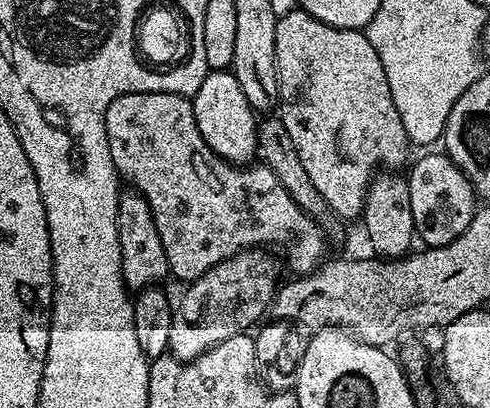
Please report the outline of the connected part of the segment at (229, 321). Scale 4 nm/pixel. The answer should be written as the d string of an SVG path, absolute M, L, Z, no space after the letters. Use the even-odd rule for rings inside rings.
M263 248L240 250L232 258L221 260L216 266L209 268L209 272L205 272L184 289L187 291L180 296L179 303L177 300L173 306L174 314L167 346L173 357L182 362L192 362L209 348L221 344L221 340L229 340L229 336L237 336L250 331L264 317L262 314L266 310L268 313L277 294L277 285L275 286L275 262L267 254L270 253Z

